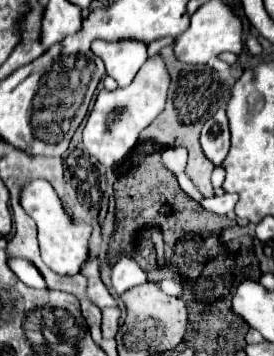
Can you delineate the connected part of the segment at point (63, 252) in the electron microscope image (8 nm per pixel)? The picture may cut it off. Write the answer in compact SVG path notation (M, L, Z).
M47 181L27 183L21 193L21 205L27 211L27 215L33 217L33 221L37 223L41 257L47 263L47 267L59 275L79 273L83 261L87 259L87 241L89 241L91 227L85 223L73 223L71 217L67 217L57 193L53 191L53 187Z

